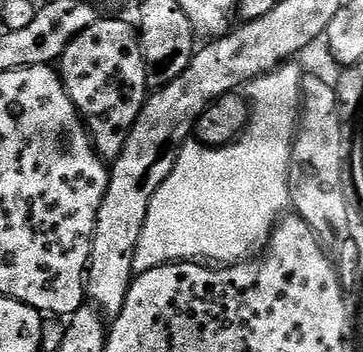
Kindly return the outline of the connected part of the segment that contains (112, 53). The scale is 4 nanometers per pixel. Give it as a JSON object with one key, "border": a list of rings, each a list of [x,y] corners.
{"border":[[[103,16],[96,23],[92,23],[92,27],[80,31],[80,35],[72,39],[72,43],[68,43],[60,62],[62,85],[82,117],[82,123],[86,132],[90,134],[94,149],[107,163],[113,163],[120,151],[124,151],[124,143],[128,143],[128,135],[132,135],[132,126],[136,123],[148,96],[146,64],[142,58],[140,33],[131,22],[130,25],[126,21]]]}

